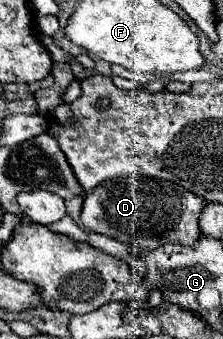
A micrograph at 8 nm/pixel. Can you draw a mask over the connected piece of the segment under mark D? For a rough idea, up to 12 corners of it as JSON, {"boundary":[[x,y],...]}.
{"boundary":[[130,176],[86,192],[90,232],[142,250],[192,246],[206,202]]}

